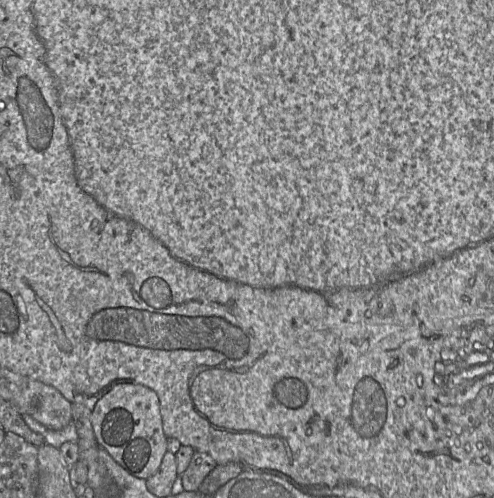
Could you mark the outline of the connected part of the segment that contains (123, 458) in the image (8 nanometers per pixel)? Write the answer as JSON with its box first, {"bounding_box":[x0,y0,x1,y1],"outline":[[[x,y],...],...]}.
{"bounding_box":[90,384,168,480],"outline":[[[118,384],[96,402],[90,420],[97,443],[121,467],[145,480],[157,472],[168,451],[168,443],[154,390],[142,384]]]}

